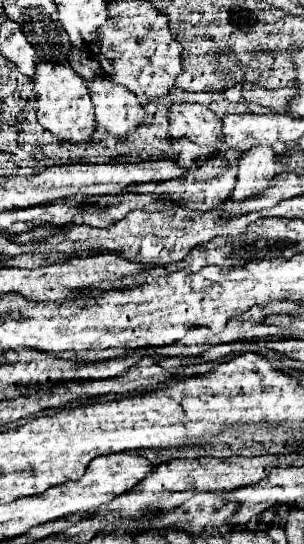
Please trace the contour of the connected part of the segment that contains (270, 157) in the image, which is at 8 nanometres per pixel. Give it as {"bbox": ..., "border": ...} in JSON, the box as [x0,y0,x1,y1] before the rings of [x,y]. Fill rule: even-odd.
{"bbox":[232,145,284,201],"border":[[[256,145],[240,155],[240,169],[236,189],[232,193],[234,201],[242,201],[256,193],[262,193],[270,179],[284,171],[282,164],[270,145]]]}

